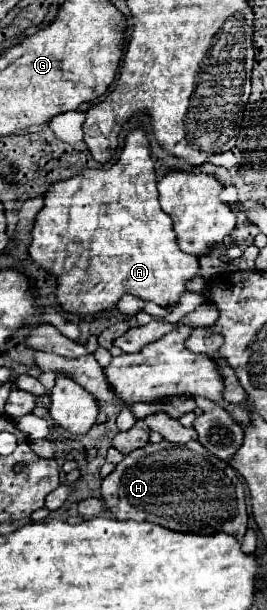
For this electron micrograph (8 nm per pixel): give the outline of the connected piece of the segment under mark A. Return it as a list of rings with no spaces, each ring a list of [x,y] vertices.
[[[143,127],[127,133],[121,157],[109,169],[85,167],[69,179],[51,183],[45,193],[45,205],[35,217],[31,237],[29,257],[57,277],[57,299],[67,319],[93,317],[103,309],[111,309],[123,293],[133,293],[145,301],[169,307],[179,301],[179,295],[185,291],[185,281],[199,273],[197,257],[179,249],[171,217],[159,205],[155,161],[151,159],[149,139]]]

